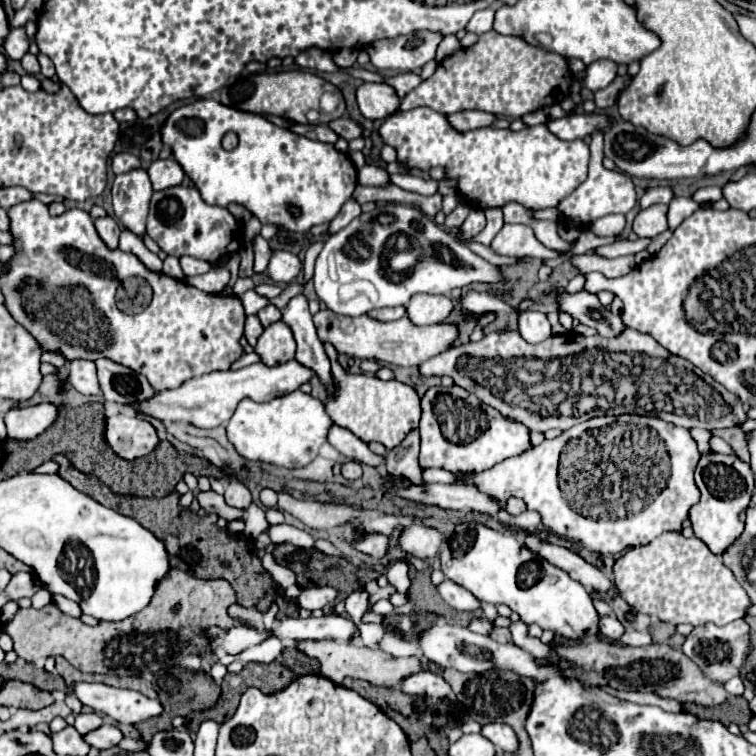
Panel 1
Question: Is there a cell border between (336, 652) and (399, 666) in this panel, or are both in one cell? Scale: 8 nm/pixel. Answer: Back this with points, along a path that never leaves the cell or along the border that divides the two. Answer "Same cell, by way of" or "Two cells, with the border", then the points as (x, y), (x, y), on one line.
Same cell, by way of (368, 660)

